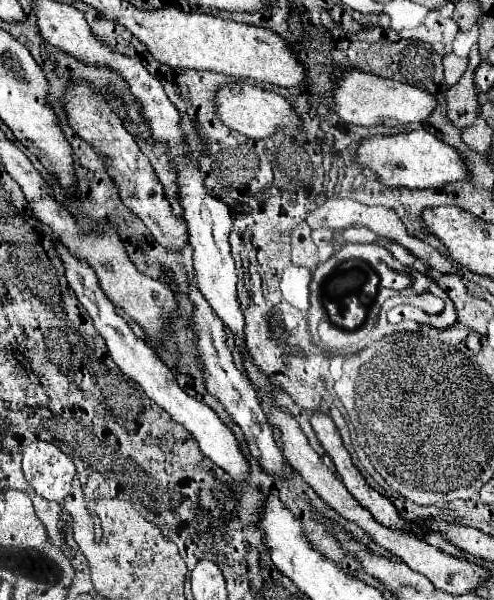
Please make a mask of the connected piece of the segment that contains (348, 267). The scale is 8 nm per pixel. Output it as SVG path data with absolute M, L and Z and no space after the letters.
M349 259L337 265L337 269L325 279L323 289L321 289L321 303L331 319L331 323L335 327L353 331L357 329L365 317L367 317L367 307L359 301L359 295L365 293L371 299L377 295L377 287L379 287L379 277L375 277L375 271L371 269L369 263L361 261L361 259Z

